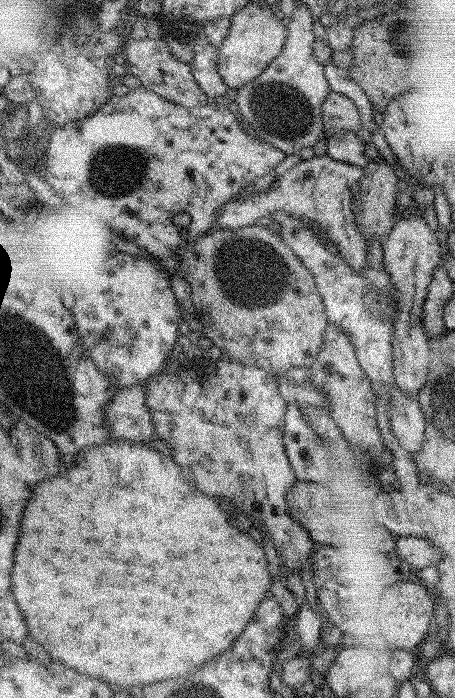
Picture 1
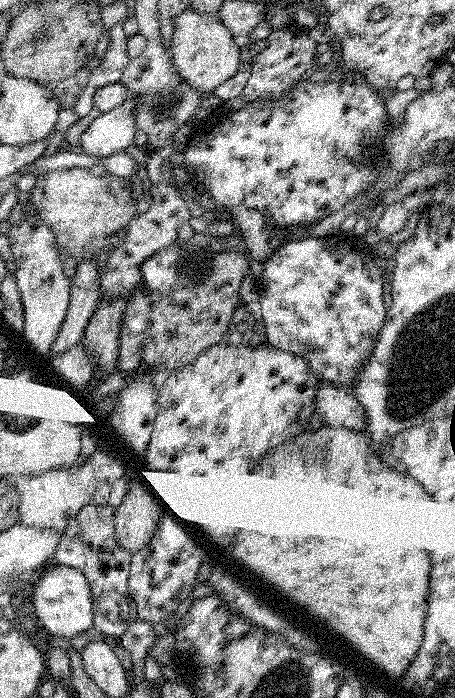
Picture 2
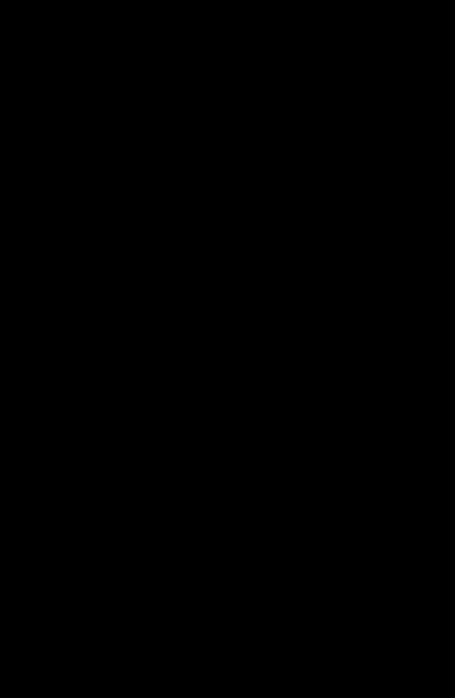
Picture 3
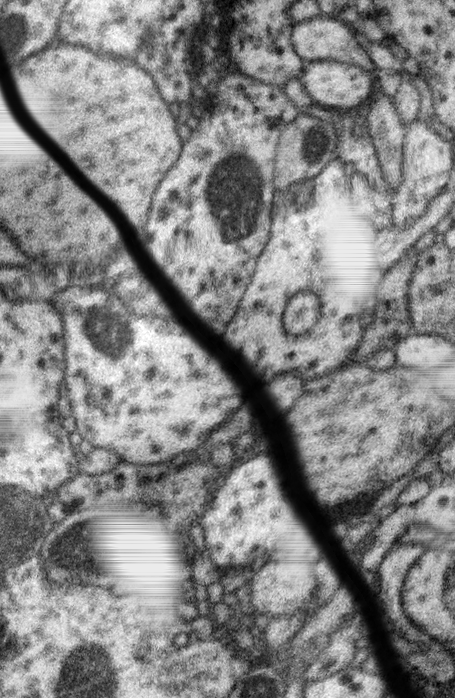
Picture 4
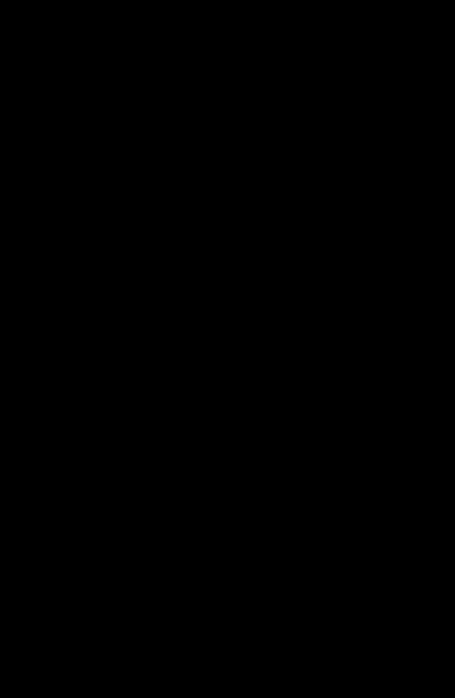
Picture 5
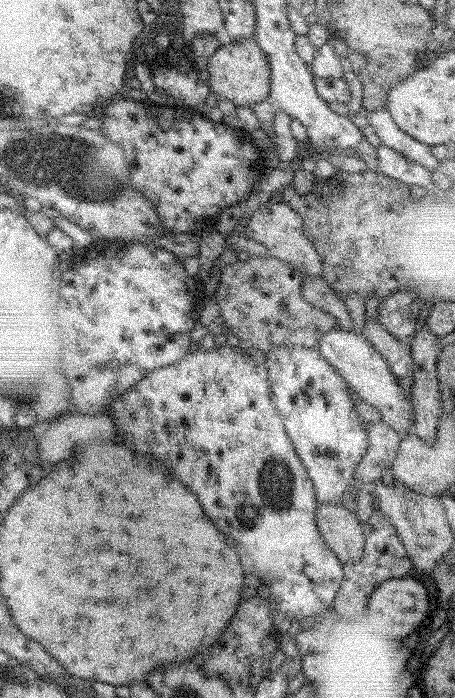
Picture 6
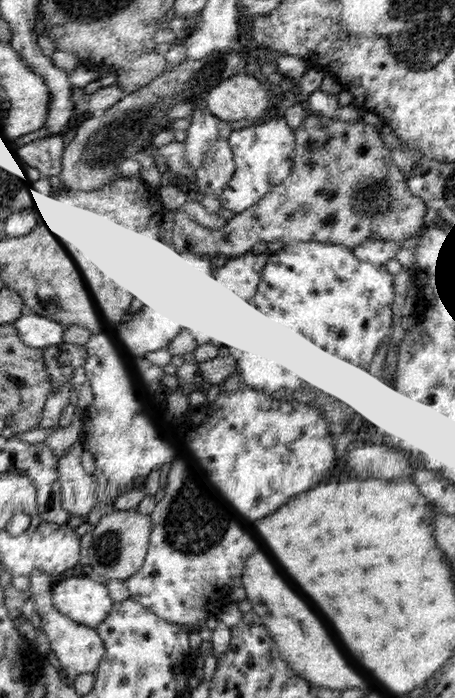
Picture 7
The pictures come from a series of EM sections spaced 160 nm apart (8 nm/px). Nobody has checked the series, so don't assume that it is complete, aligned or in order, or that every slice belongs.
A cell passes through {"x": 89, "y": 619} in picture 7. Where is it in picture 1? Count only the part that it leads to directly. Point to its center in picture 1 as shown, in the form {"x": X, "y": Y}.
{"x": 403, "y": 614}

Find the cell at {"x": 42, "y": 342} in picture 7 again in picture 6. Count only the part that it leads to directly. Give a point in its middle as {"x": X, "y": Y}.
{"x": 446, "y": 318}

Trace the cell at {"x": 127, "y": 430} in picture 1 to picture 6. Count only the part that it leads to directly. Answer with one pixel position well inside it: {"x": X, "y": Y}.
{"x": 54, "y": 446}

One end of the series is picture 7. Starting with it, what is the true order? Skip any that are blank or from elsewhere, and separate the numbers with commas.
7, 4, 6, 2, 1

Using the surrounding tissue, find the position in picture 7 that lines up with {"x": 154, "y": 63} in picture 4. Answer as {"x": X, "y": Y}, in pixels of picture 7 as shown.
{"x": 255, "y": 653}

